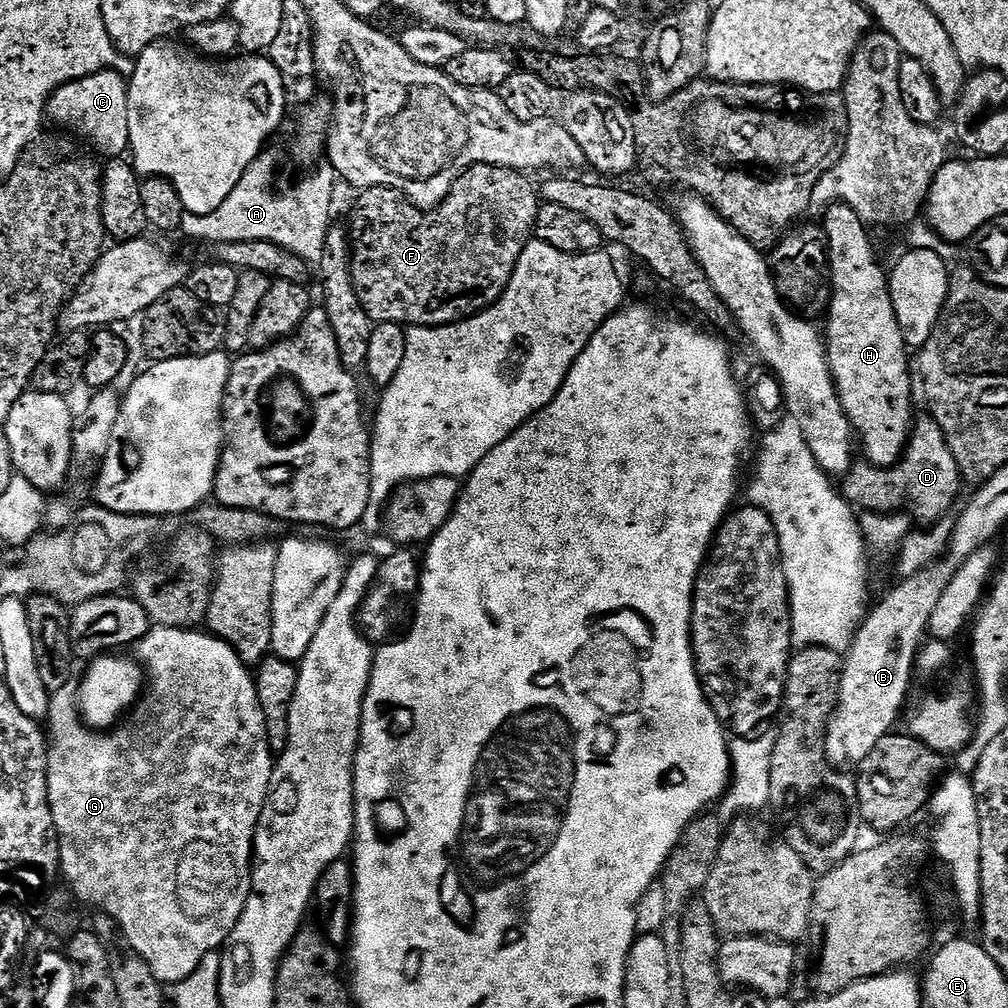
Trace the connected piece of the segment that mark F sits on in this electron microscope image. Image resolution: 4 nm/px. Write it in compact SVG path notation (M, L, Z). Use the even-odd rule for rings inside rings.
M475 164L473 168L468 168L452 184L452 189L448 191L448 196L440 203L438 208L425 210L409 200L403 192L397 188L385 188L383 186L373 186L363 189L356 200L356 209L352 212L352 224L350 223L350 247L352 249L352 277L356 286L356 293L366 310L368 317L373 322L385 320L395 324L405 326L435 326L437 324L456 324L459 320L468 320L476 316L489 304L496 303L506 290L510 278L516 269L518 258L522 250L533 239L536 227L536 215L542 203L538 195L537 185L528 181L529 177L525 173L518 172L514 168L503 168L497 164Z

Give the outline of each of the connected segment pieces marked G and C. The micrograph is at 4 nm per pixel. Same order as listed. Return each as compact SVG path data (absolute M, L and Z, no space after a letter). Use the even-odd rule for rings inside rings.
M156 626L135 645L135 659L146 669L148 681L138 703L119 726L103 734L89 728L82 719L77 685L72 682L62 686L62 690L51 693L46 717L46 732L50 737L48 801L54 814L56 839L60 842L62 876L69 880L65 881L83 903L85 900L86 903L93 904L96 910L116 921L123 939L124 936L128 939L127 947L137 956L141 956L153 974L168 986L192 974L206 954L223 949L246 906L252 889L252 843L258 818L268 797L268 789L272 786L274 767L274 753L266 738L266 718L258 702L255 675L227 642L207 631L200 631L204 630Z
M119 71L95 72L81 80L62 85L48 101L47 115L54 123L69 128L69 130L64 129L69 133L77 132L72 134L81 141L89 145L94 144L105 155L103 157L123 157L129 151L132 142L134 105L128 97L128 85L129 81L121 76Z

